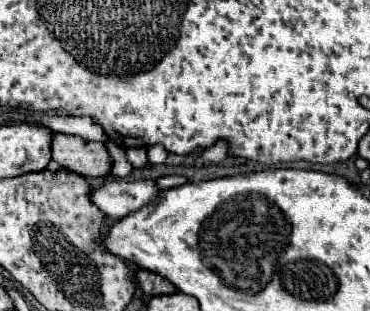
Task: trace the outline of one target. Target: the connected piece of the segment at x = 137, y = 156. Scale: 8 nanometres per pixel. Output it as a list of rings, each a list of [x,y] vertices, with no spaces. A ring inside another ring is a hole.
[[[128,148],[126,154],[128,154],[130,164],[134,168],[138,168],[138,170],[142,170],[148,164],[148,160],[146,160],[146,148]]]

